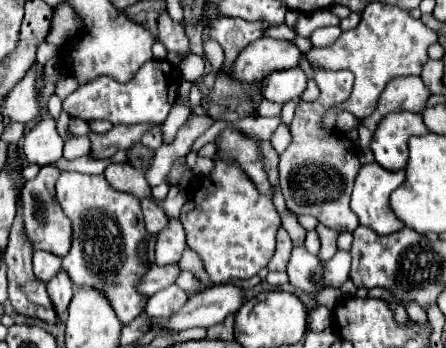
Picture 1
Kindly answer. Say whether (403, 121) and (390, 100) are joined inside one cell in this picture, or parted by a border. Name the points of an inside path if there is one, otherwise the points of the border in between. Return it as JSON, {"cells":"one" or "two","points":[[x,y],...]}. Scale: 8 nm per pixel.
{"cells":"two","points":[[370,150],[374,133],[377,131],[381,120],[385,119],[385,116],[400,111],[421,114]]}

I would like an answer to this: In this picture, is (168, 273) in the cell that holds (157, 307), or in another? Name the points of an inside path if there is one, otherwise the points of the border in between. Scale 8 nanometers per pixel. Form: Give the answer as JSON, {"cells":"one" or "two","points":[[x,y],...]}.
{"cells":"two","points":[[147,297],[153,296],[155,292],[160,292],[161,290],[163,290],[163,288],[168,288],[169,286],[171,286],[171,284],[175,283]]}

